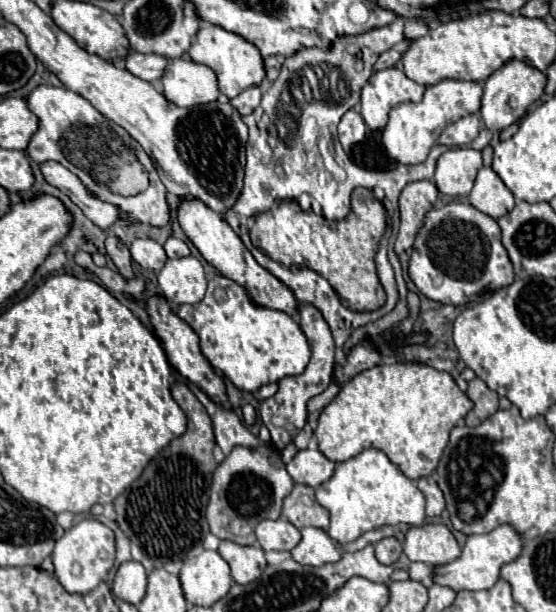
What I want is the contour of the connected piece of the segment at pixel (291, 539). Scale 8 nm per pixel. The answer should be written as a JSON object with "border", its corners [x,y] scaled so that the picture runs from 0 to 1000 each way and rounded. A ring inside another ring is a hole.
{"border":[[[514,848],[471,851],[460,861],[464,887],[475,900],[525,900],[536,891],[540,868]]]}

